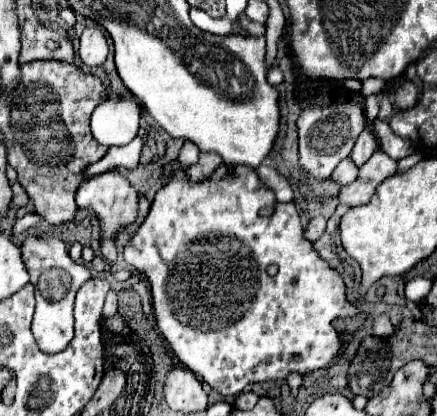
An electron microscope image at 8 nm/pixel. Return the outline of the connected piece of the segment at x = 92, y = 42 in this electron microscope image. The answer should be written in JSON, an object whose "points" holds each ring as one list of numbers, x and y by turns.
{"points":[[86,28,80,36,78,54,86,66,102,66,108,56,108,42,104,30]]}

